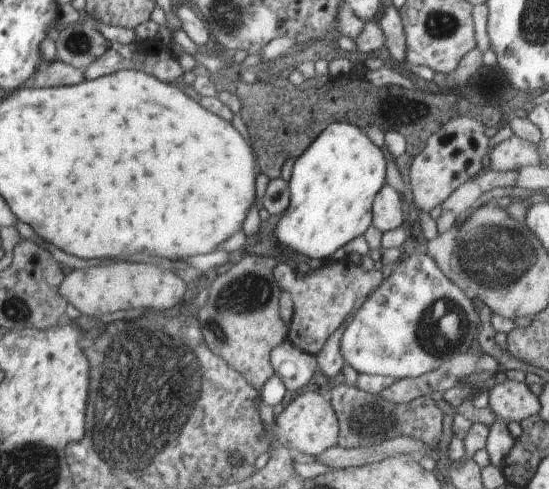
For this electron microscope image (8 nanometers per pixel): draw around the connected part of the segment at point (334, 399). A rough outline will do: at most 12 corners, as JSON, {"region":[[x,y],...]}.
{"region":[[347,383],[329,395],[342,448],[439,443],[431,396],[394,404]]}

